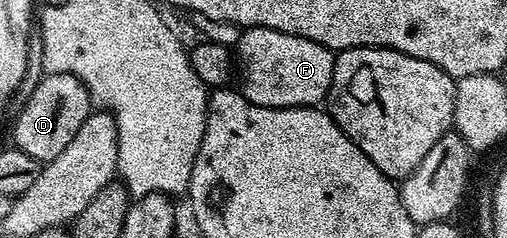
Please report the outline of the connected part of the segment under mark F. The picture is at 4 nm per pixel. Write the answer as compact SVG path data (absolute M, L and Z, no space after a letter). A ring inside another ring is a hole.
M249 28L240 31L239 42L237 45L237 76L243 79L243 85L241 85L241 91L243 97L249 102L254 104L260 104L266 108L306 108L308 106L315 106L320 103L319 99L326 97L331 90L331 79L333 78L333 66L335 65L336 53L332 49L321 46L317 42L313 42L309 38L301 38L300 36L294 36L288 32L282 32L281 30L273 30L272 28Z

